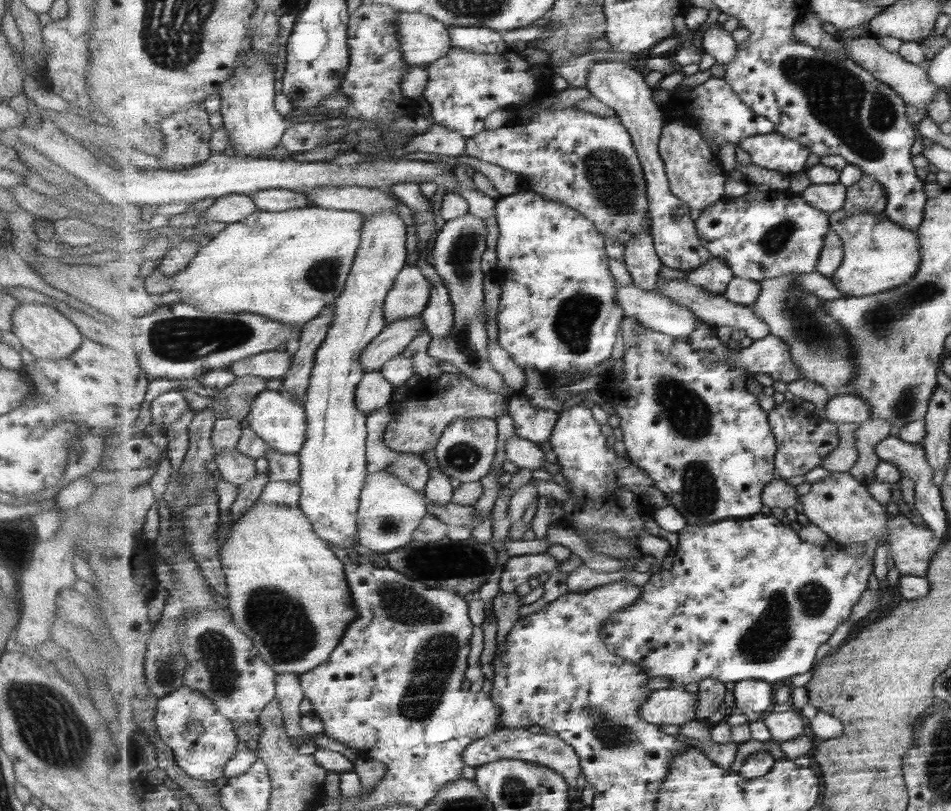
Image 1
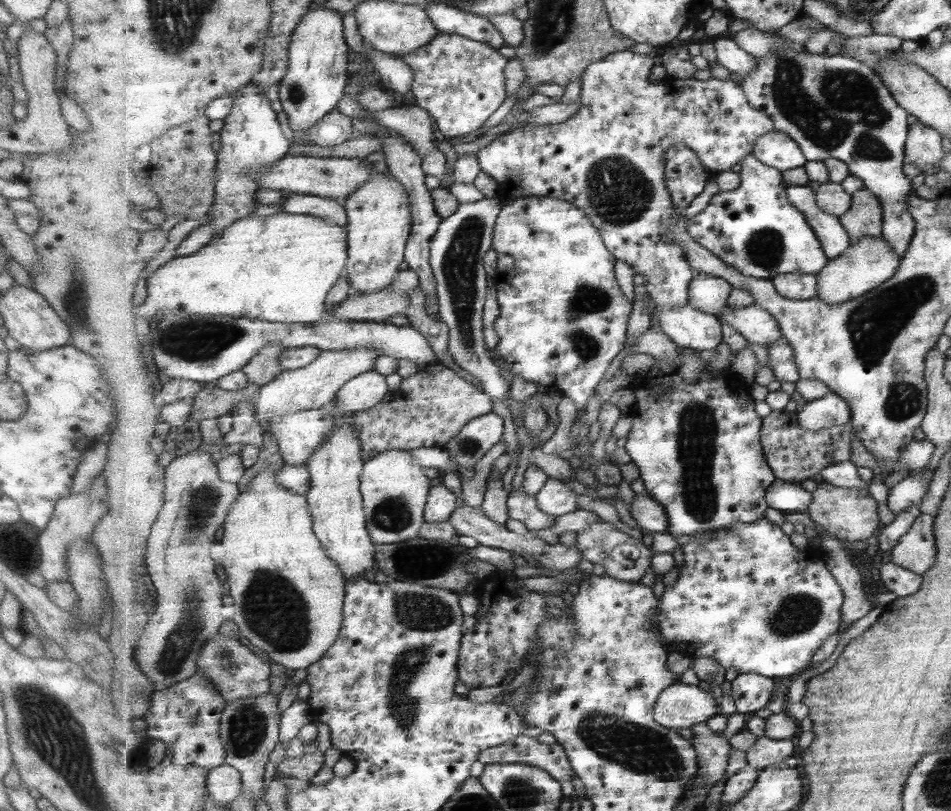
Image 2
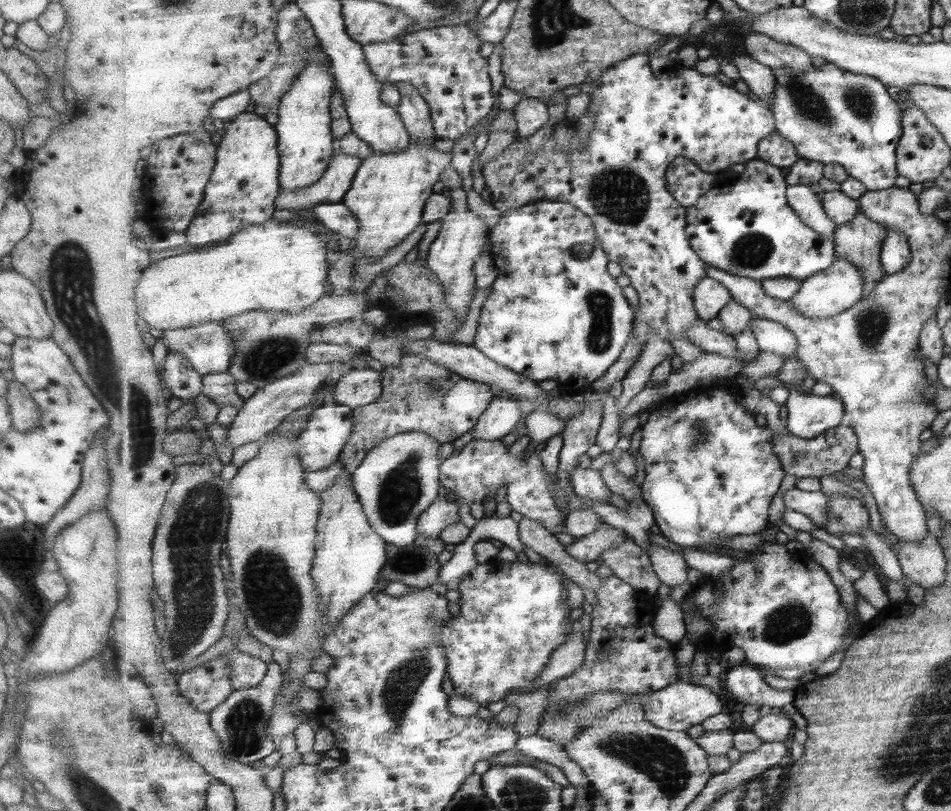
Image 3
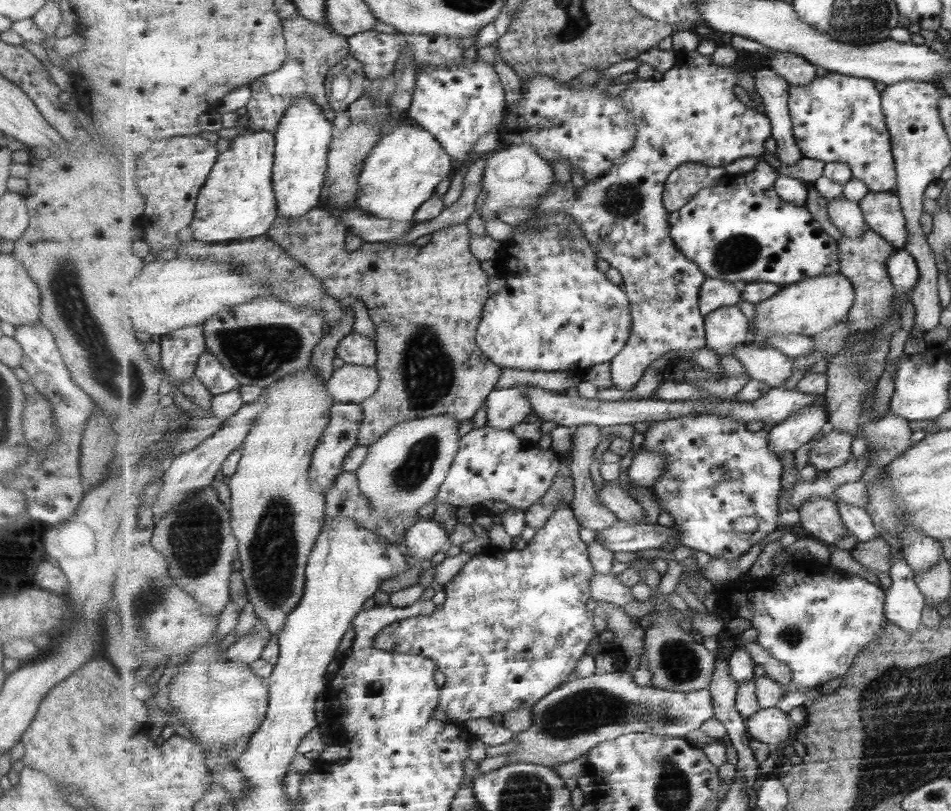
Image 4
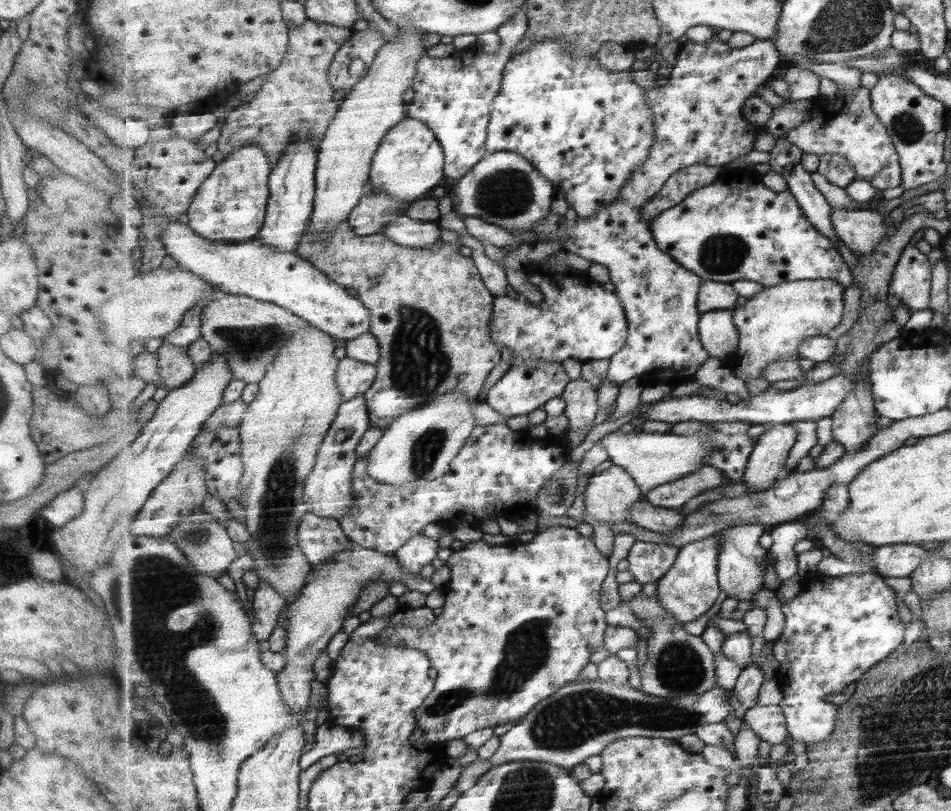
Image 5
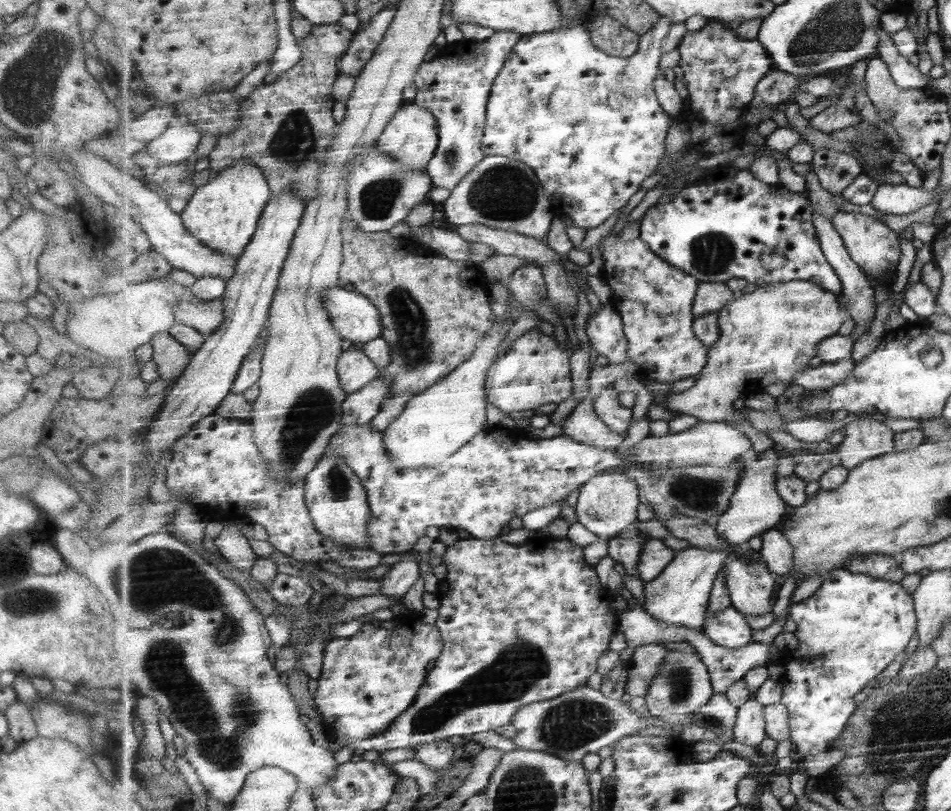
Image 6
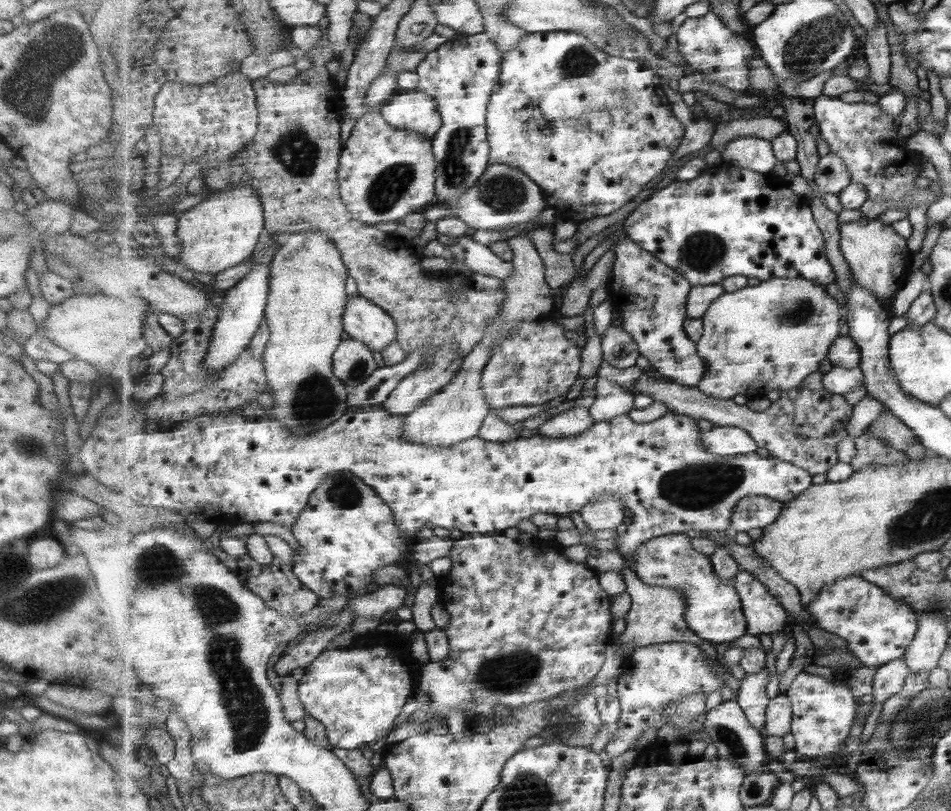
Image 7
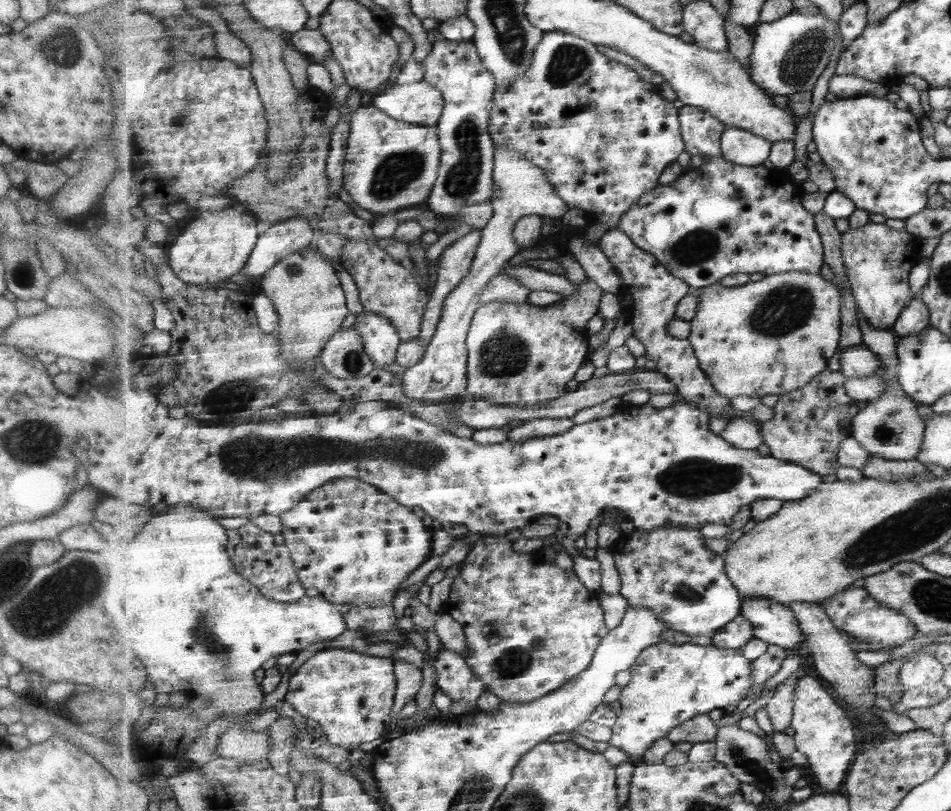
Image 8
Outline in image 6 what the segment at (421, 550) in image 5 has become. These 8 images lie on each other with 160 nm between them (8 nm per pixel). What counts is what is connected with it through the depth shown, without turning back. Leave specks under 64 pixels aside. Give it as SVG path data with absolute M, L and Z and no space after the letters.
M413 551L401 562L394 564L381 578L382 587L380 593L391 599L401 599L401 596L411 590L411 586L421 578L419 561L412 557Z

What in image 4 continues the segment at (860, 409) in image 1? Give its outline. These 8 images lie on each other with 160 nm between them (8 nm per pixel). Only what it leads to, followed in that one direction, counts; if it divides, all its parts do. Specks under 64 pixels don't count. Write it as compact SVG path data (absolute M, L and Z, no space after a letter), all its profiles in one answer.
M812 405L796 412L788 420L774 425L769 433L769 448L779 459L787 453L794 453L819 430L829 428L826 406Z

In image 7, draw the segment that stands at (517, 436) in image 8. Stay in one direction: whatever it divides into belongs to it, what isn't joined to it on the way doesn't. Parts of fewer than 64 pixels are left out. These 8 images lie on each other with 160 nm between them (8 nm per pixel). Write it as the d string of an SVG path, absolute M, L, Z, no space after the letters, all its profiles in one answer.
M573 406L568 411L557 413L547 419L538 428L538 434L544 437L572 437L585 432L595 424L591 411L584 406Z

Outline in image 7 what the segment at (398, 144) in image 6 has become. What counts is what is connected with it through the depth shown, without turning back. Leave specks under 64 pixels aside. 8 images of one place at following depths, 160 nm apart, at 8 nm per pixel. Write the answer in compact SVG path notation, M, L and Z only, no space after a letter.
M417 89L398 92L380 111L393 128L417 131L432 141L443 125L436 98Z

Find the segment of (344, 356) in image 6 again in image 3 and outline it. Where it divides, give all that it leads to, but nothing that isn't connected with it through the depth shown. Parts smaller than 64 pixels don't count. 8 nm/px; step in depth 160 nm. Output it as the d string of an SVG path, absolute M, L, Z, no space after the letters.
M371 367L352 369L341 376L332 401L355 410L378 402L383 395L384 383L381 372Z

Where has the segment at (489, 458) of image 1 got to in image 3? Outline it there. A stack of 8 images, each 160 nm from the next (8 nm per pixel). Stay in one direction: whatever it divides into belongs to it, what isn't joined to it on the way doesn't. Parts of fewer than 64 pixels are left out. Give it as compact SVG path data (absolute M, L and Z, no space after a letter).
M496 393L489 408L481 415L474 428L475 439L499 440L517 429L524 419L521 405L513 402L502 393Z

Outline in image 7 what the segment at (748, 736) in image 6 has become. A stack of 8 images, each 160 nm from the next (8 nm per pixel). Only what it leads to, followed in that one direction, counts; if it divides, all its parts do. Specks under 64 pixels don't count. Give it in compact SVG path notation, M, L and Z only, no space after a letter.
M765 666L762 671L746 675L742 678L737 696L738 703L745 711L753 727L763 731L766 725L766 710L770 700L767 696L769 686L769 668Z

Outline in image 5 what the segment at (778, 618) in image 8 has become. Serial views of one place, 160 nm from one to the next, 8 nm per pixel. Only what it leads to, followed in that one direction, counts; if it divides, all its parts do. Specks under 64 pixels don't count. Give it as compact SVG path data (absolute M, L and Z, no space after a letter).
M738 524L717 534L722 538L718 581L721 590L728 597L754 603L755 594L765 588L765 574L767 574L765 558L767 558L768 550L761 548L759 538L761 538L761 534L769 532L769 530L770 527L763 524Z

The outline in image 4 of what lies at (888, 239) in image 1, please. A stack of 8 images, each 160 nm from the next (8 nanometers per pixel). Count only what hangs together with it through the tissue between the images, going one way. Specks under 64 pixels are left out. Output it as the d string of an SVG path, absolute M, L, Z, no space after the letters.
M843 273L825 274L783 286L769 300L756 305L755 340L753 346L767 347L767 339L777 334L801 334L809 337L825 333L847 322L856 297L853 283Z

